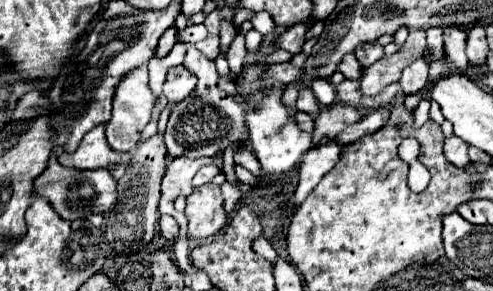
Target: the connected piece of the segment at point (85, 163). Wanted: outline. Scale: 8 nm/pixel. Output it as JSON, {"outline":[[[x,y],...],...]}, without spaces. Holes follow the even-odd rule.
{"outline":[[[97,125],[95,129],[89,131],[89,135],[85,135],[77,147],[77,151],[67,153],[63,151],[57,159],[63,167],[77,167],[77,169],[107,169],[115,179],[123,177],[125,169],[129,167],[129,159],[131,153],[119,153],[113,151],[109,147],[109,143],[105,141],[105,125]],[[111,159],[127,159],[123,163],[115,163],[111,165]]]}

